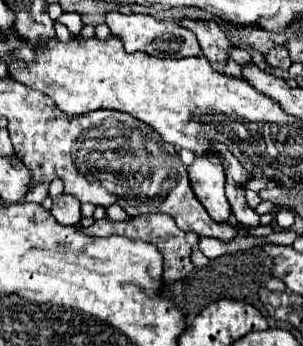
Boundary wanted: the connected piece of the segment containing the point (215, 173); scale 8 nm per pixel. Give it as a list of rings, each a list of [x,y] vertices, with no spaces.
[[[196,157],[188,167],[188,175],[192,189],[200,203],[206,207],[208,215],[220,223],[228,221],[232,209],[224,195],[224,167],[208,157]]]

